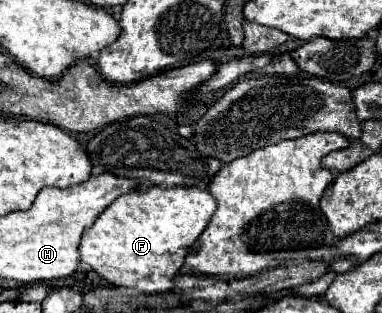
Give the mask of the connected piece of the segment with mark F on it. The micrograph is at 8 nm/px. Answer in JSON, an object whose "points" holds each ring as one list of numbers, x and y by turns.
{"points":[[197,187,135,189,113,201,97,221,83,233,79,255,103,281,137,289,143,293,163,293,173,289,171,279,179,273,189,247,207,227,215,213,215,199]]}

